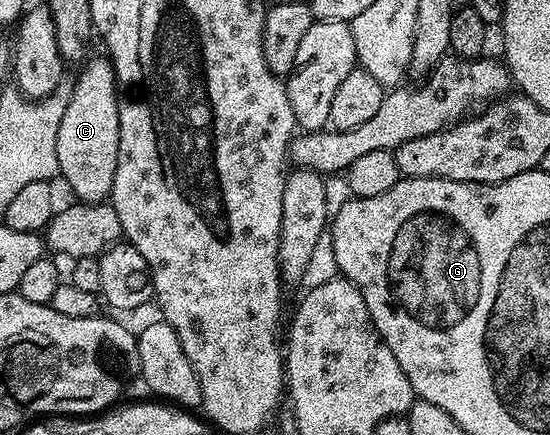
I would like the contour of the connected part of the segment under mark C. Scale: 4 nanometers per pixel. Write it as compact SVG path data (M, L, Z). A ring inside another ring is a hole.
M108 57L90 58L80 68L77 80L72 80L73 92L67 101L67 110L63 113L63 121L59 121L59 137L55 137L55 153L57 154L57 170L65 178L77 201L82 203L100 203L110 198L115 169L119 157L119 94L117 78L113 63Z

